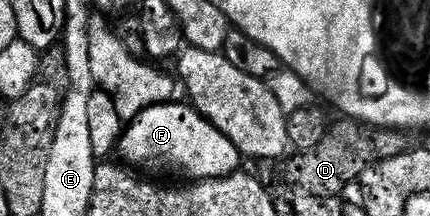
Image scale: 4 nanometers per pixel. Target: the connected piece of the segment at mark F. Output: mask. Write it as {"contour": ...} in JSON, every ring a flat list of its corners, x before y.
{"contour":[[179,102,158,103,154,107,145,108,139,116,126,124,117,146,118,154,123,154,122,162,135,169,144,167,147,171,159,171,164,167,167,171,184,175,184,180,187,181,223,179,226,175,236,174,240,170,241,156,233,141,229,141,229,137,217,130,200,111,186,102]]}

